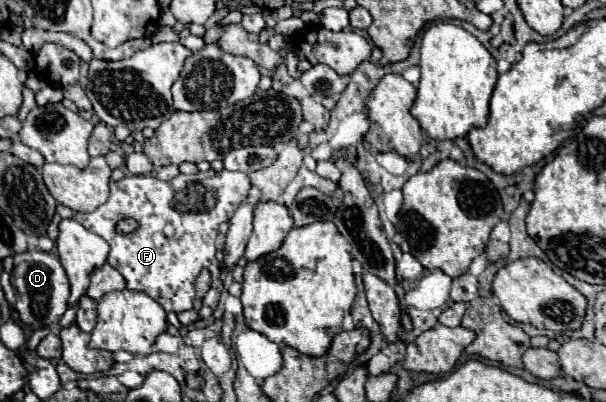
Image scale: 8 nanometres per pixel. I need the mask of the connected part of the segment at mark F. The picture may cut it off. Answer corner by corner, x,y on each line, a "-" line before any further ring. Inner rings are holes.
218,171
218,173
194,173
194,175
178,175
174,177
174,189
170,183
156,179
154,175
128,175
122,181
110,181
110,199
100,205
96,211
90,213
76,213
74,219
90,229
92,233
100,235
102,239
108,241
110,253
108,253
108,263
120,271
120,275
126,281
126,287
132,291
144,291
150,295
156,303
164,307
164,311
174,311
182,313
192,309
194,301
194,281
200,273
202,267
206,267
212,273
212,285
210,291
202,299
202,309
200,309
200,319
206,319
212,315
212,311
218,305
220,293
222,293
222,281
220,281
220,265
216,261
216,247
214,241
218,237
218,225
228,221
236,207
246,199
250,191
250,179
242,171
-
122,219
134,219
140,227
128,235
116,233
116,223

